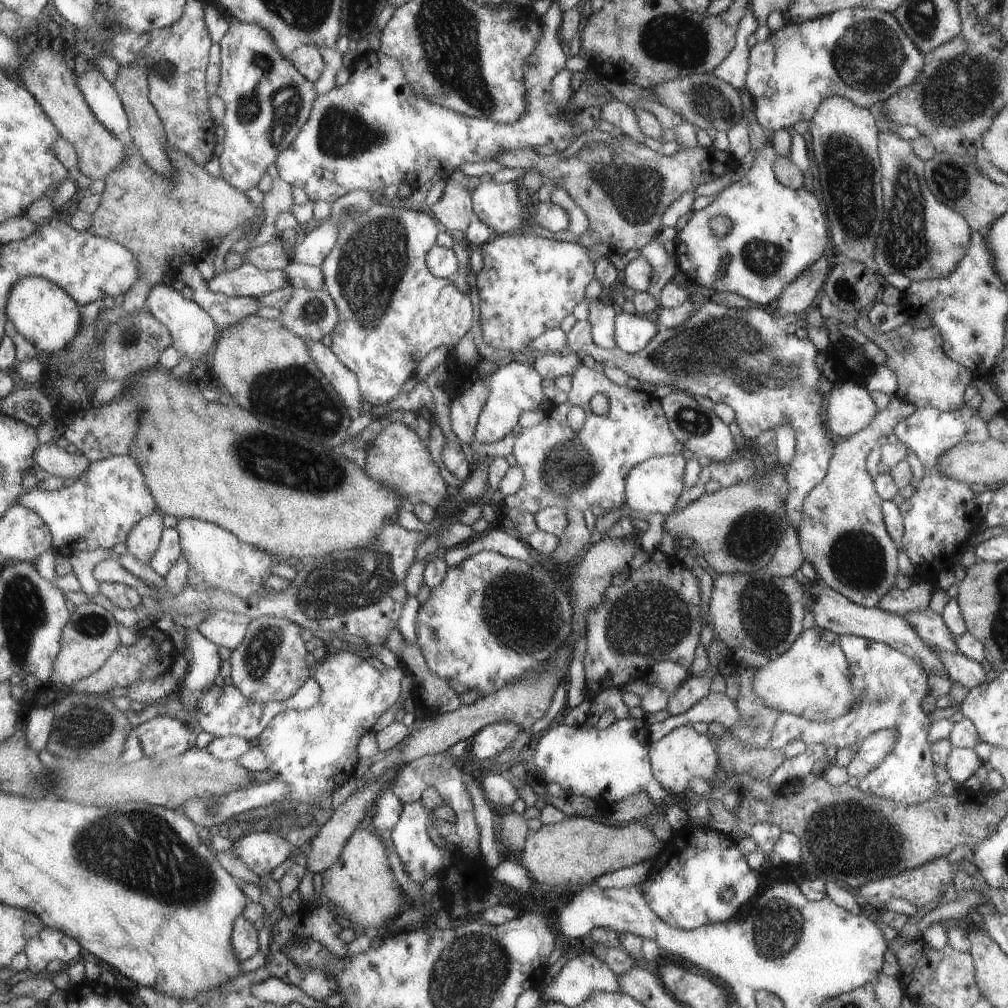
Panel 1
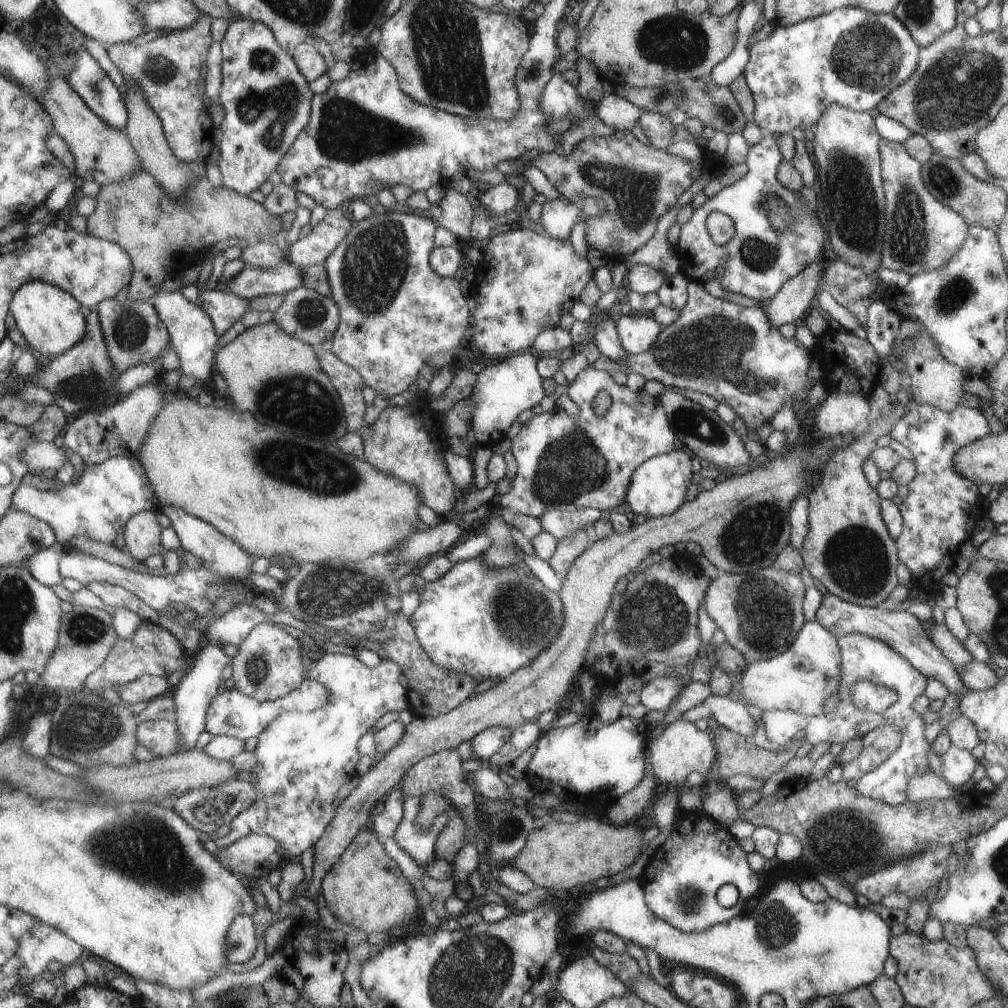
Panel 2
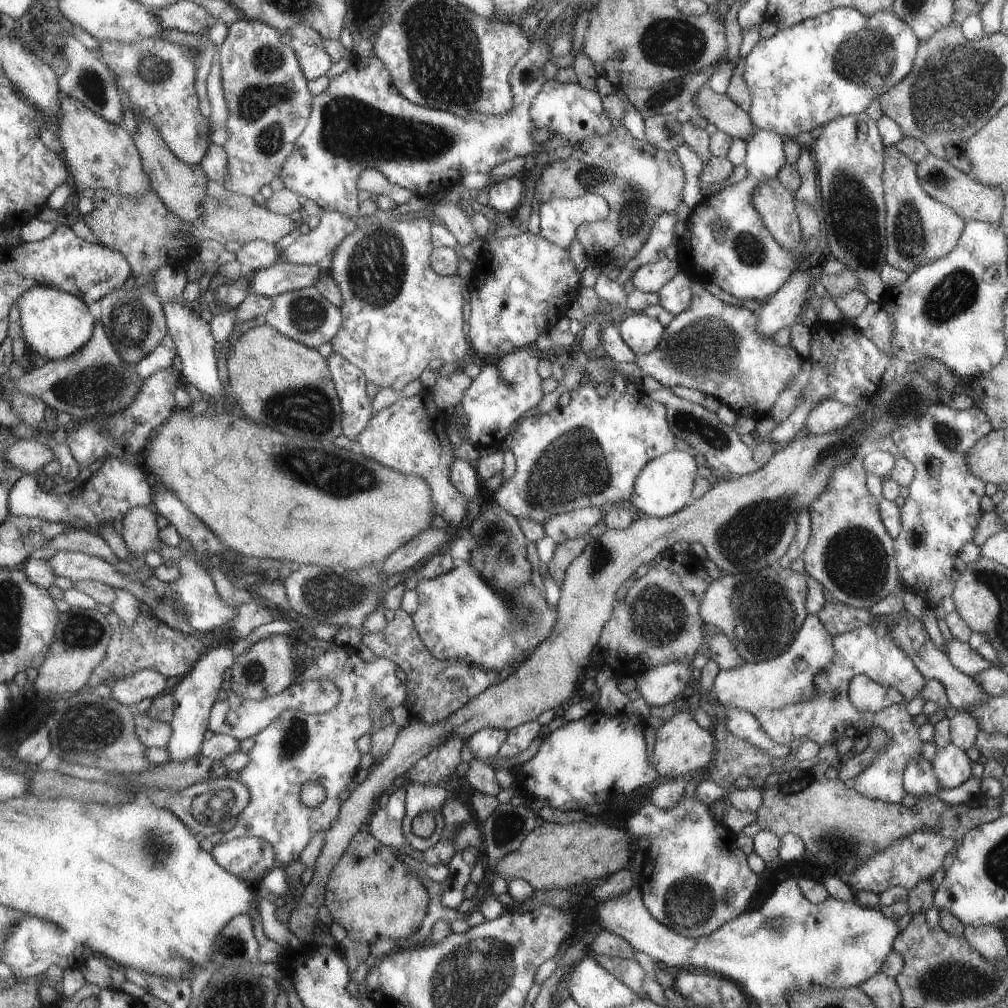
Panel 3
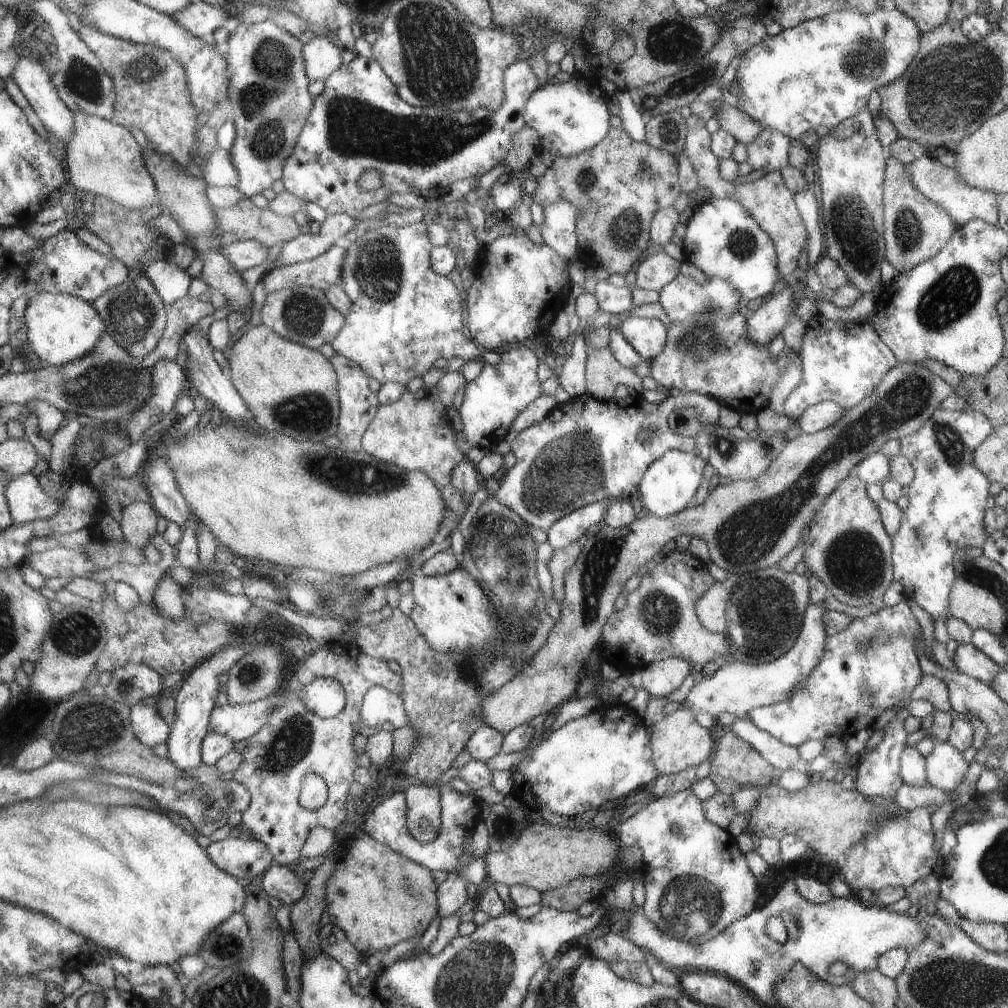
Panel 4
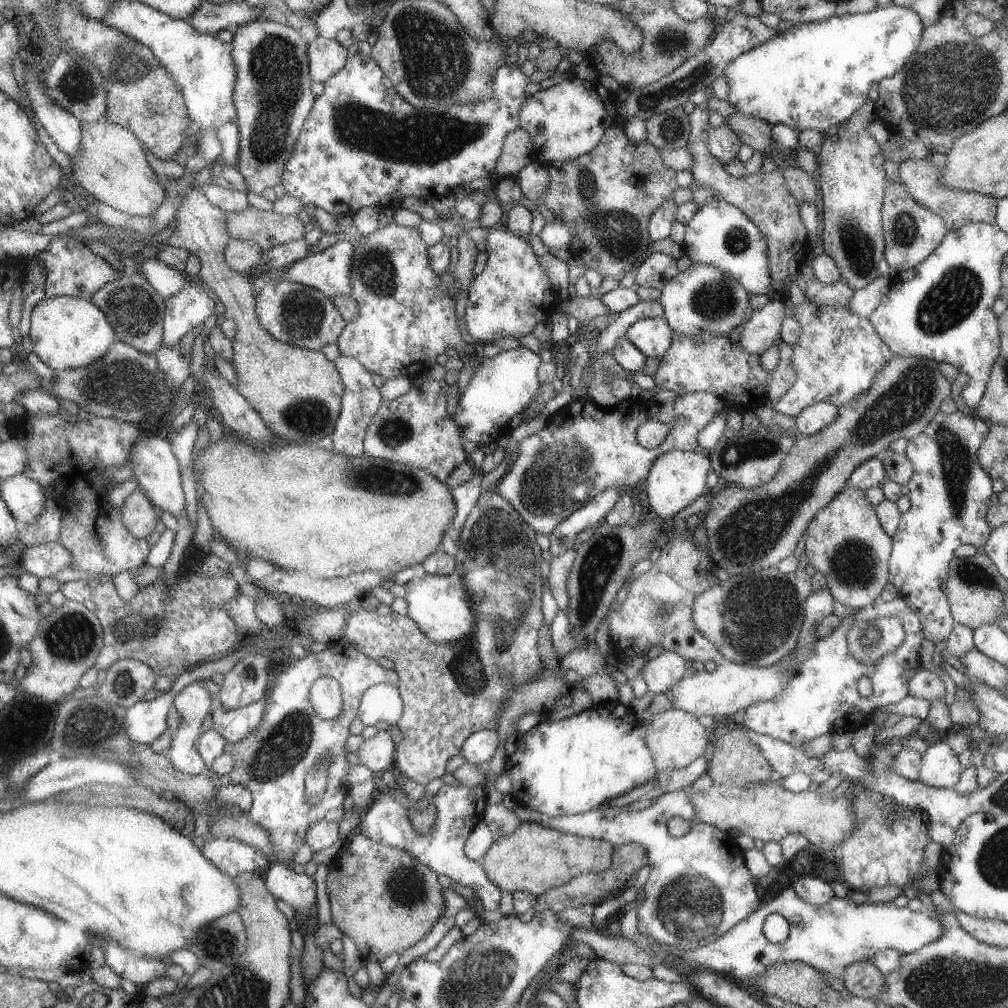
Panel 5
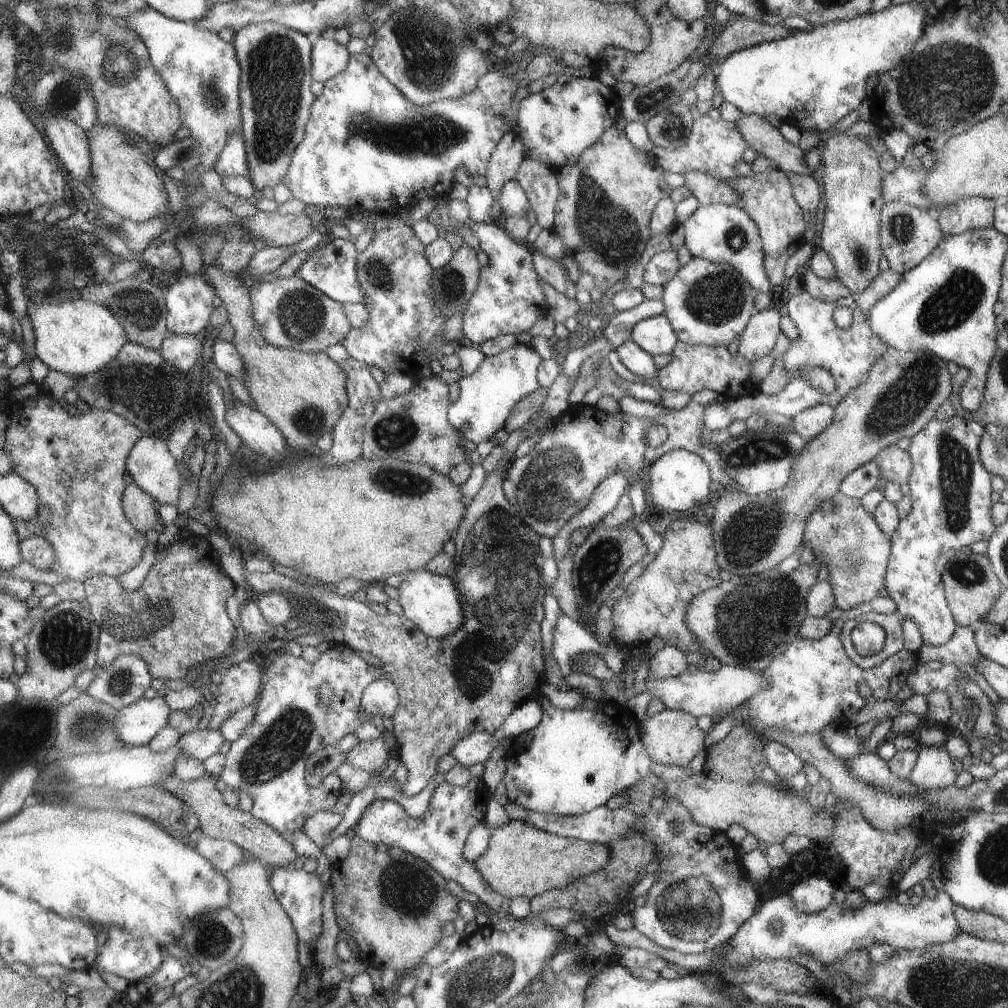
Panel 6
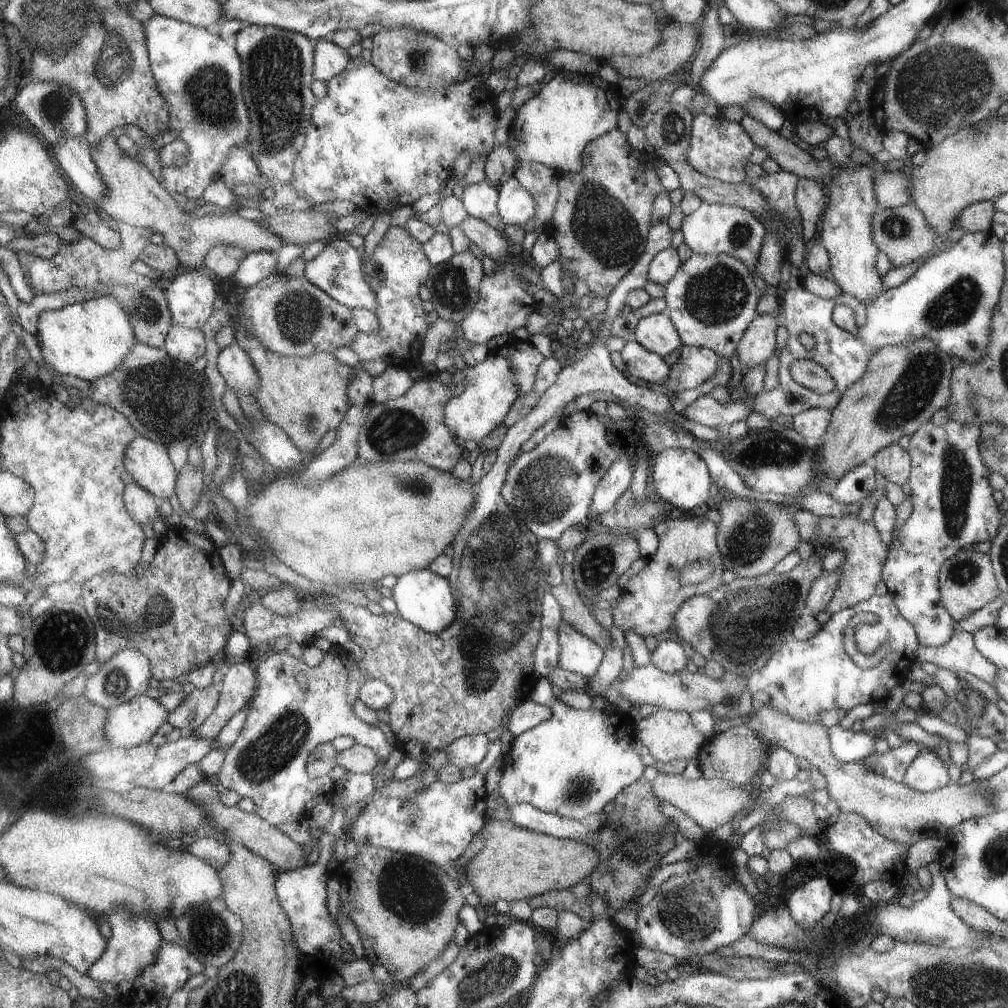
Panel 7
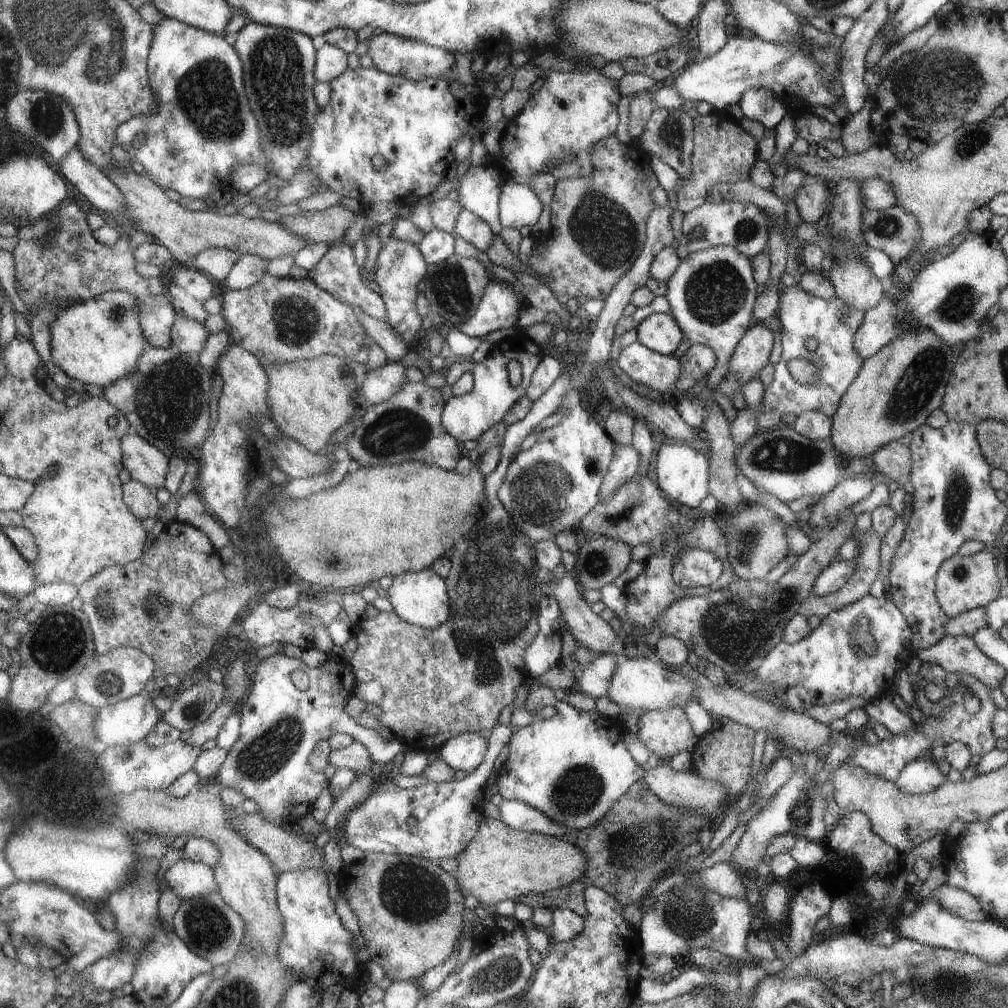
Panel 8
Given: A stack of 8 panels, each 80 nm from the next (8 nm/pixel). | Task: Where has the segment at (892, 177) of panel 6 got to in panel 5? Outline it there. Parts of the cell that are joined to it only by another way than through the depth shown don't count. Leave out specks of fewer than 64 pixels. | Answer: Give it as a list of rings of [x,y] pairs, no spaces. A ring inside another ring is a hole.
[[[929,157],[901,161],[898,163],[897,178],[900,180],[900,185],[903,185],[907,191],[908,197],[928,208],[933,214],[940,216],[949,231],[957,230],[968,222],[994,224],[998,200],[989,195],[953,190],[943,186],[939,182],[939,168],[929,161]]]

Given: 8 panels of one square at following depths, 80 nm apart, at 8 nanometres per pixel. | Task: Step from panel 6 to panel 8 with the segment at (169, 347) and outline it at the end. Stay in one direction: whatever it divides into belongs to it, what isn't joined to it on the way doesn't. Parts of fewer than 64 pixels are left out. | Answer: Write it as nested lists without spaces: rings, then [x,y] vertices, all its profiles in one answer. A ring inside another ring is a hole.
[[[181,313],[176,315],[174,327],[172,328],[172,346],[177,352],[192,354],[200,352],[205,348],[210,337],[207,328],[188,316]]]

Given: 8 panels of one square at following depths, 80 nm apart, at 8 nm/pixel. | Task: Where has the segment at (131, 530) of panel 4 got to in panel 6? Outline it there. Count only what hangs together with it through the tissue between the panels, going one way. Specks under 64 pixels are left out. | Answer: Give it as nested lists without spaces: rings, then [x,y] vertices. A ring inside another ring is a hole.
[[[137,483],[126,486],[122,501],[128,521],[139,532],[149,532],[161,522],[158,502]]]

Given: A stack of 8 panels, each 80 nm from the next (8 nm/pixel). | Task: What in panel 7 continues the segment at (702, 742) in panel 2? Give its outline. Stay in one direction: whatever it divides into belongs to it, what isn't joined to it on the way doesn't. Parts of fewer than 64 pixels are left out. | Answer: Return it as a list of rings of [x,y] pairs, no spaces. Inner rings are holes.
[[[657,709],[640,719],[635,725],[635,735],[637,742],[648,749],[653,760],[665,763],[675,759],[683,759],[686,762],[693,757],[695,758],[702,742],[706,739],[691,725],[688,712],[667,711],[665,709]]]

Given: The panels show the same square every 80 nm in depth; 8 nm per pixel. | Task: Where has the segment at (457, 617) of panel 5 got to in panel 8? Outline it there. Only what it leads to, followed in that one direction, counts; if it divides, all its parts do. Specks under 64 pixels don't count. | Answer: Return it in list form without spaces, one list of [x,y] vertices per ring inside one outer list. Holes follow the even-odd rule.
[[[434,570],[411,571],[393,578],[388,589],[389,600],[394,611],[407,622],[428,629],[437,629],[450,620],[452,600],[446,578],[440,577]]]

